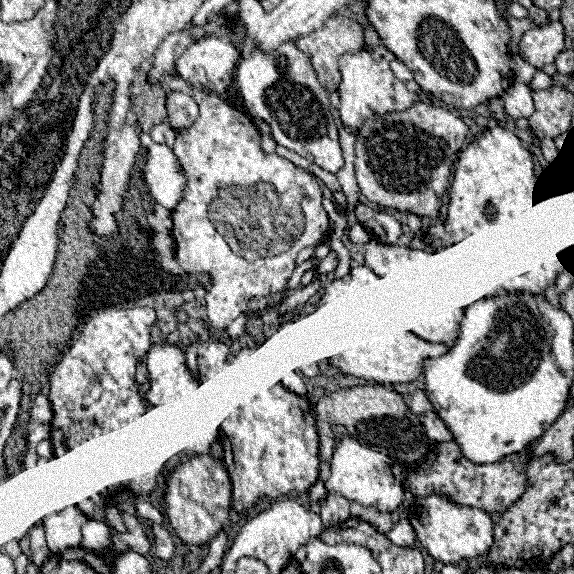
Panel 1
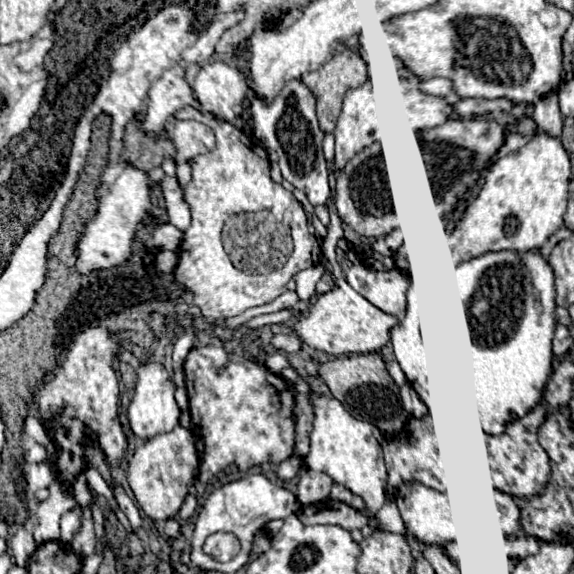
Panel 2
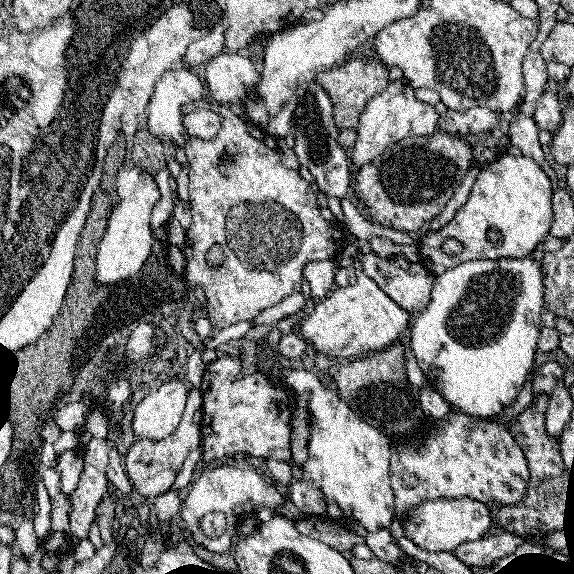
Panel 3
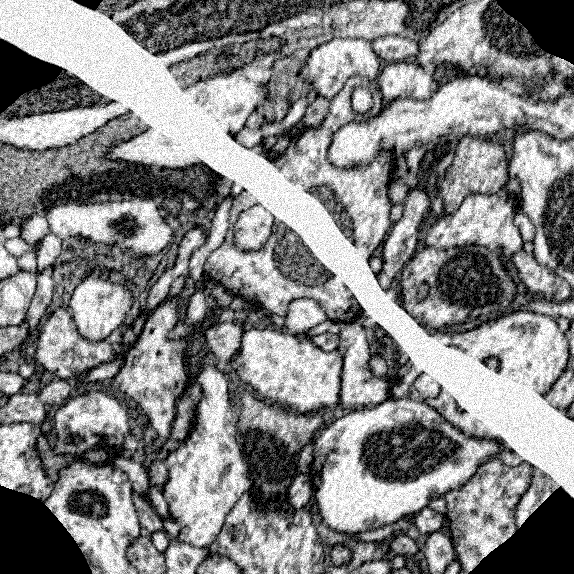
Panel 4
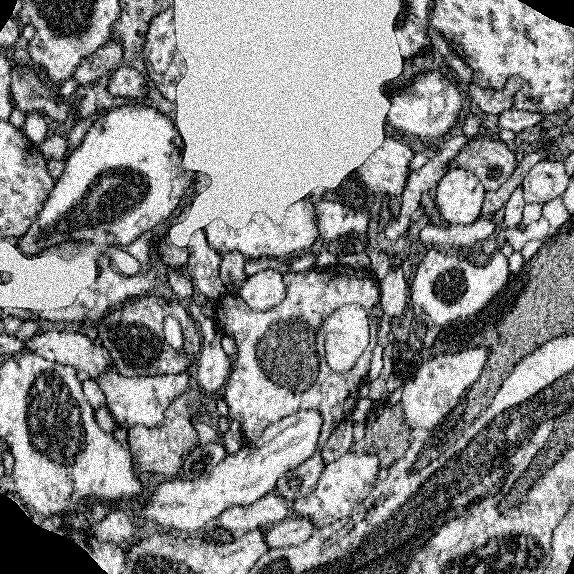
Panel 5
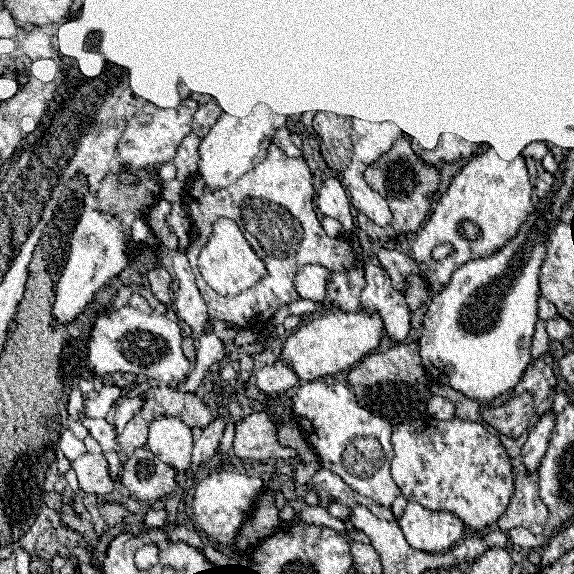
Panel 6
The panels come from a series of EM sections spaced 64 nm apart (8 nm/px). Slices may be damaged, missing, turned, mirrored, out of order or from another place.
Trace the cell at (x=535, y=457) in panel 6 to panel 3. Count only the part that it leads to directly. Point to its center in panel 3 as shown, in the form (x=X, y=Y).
(x=561, y=403)

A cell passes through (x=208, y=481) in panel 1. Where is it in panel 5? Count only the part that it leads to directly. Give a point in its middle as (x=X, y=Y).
(x=487, y=157)

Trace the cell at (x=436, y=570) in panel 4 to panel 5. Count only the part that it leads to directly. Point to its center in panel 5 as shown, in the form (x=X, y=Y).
(x=35, y=128)

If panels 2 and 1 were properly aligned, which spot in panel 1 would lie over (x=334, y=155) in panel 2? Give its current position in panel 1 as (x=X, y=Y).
(x=342, y=121)

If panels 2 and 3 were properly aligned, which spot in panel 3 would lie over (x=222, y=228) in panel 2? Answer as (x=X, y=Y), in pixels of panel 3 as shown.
(x=222, y=222)

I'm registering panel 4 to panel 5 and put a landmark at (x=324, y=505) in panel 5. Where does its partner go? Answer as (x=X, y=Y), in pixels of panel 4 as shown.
(x=348, y=60)

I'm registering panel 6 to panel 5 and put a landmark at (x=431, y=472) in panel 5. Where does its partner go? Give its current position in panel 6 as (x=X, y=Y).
(x=71, y=163)

